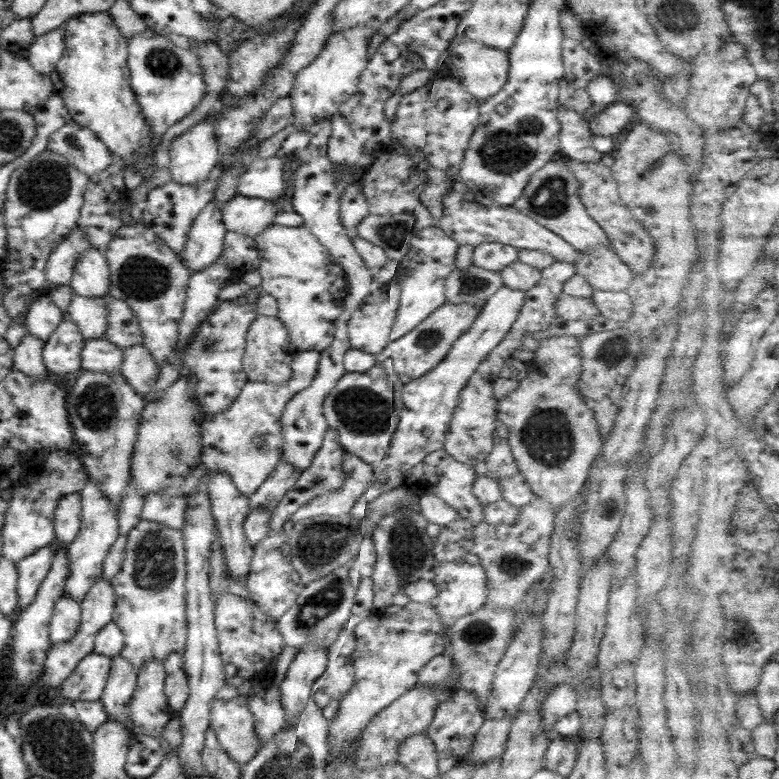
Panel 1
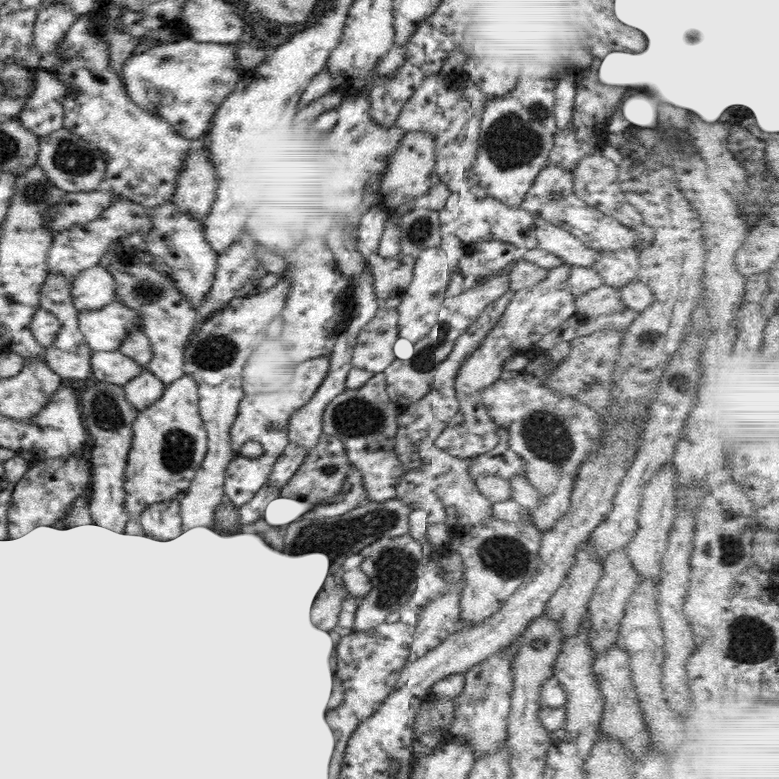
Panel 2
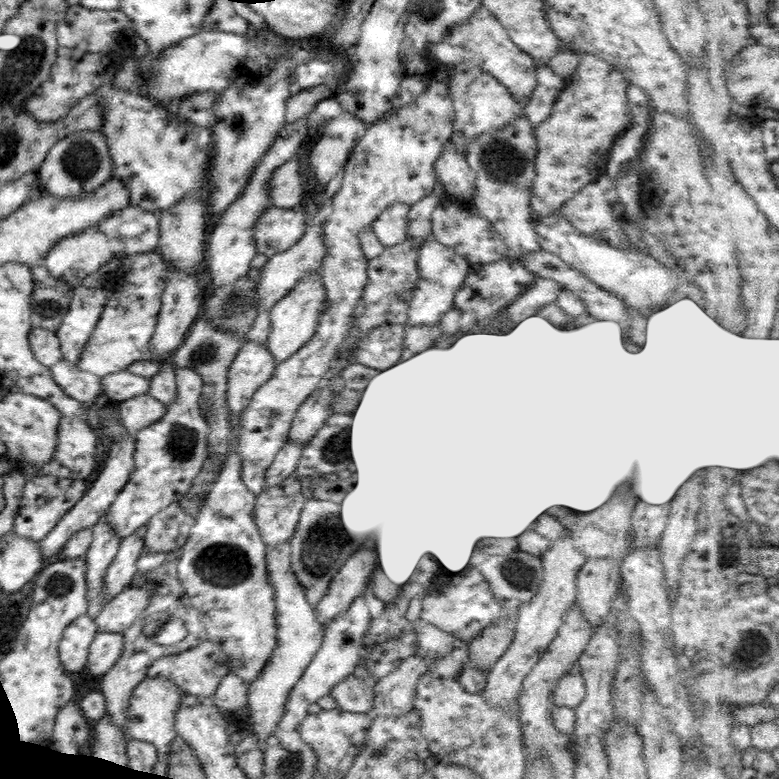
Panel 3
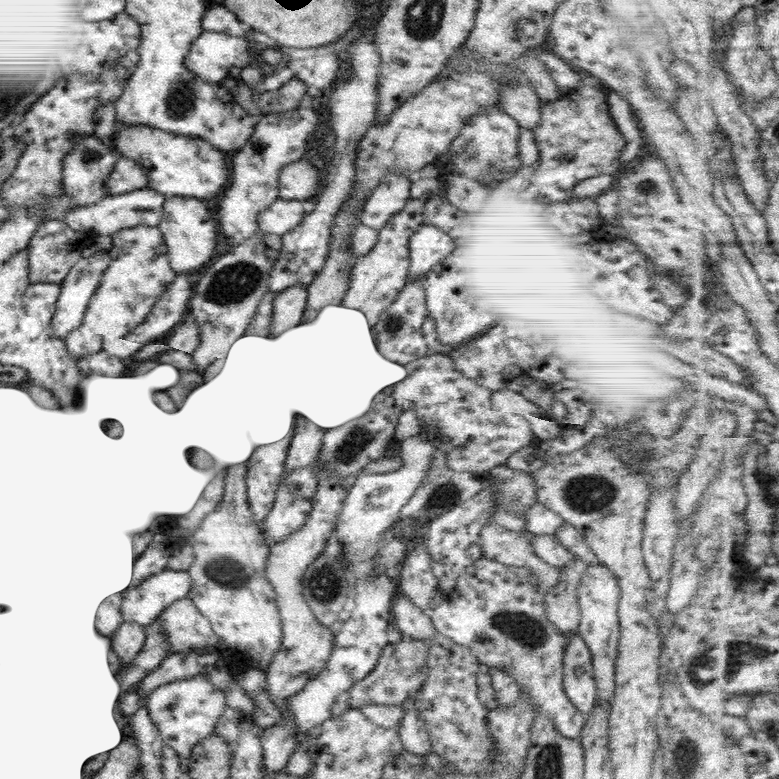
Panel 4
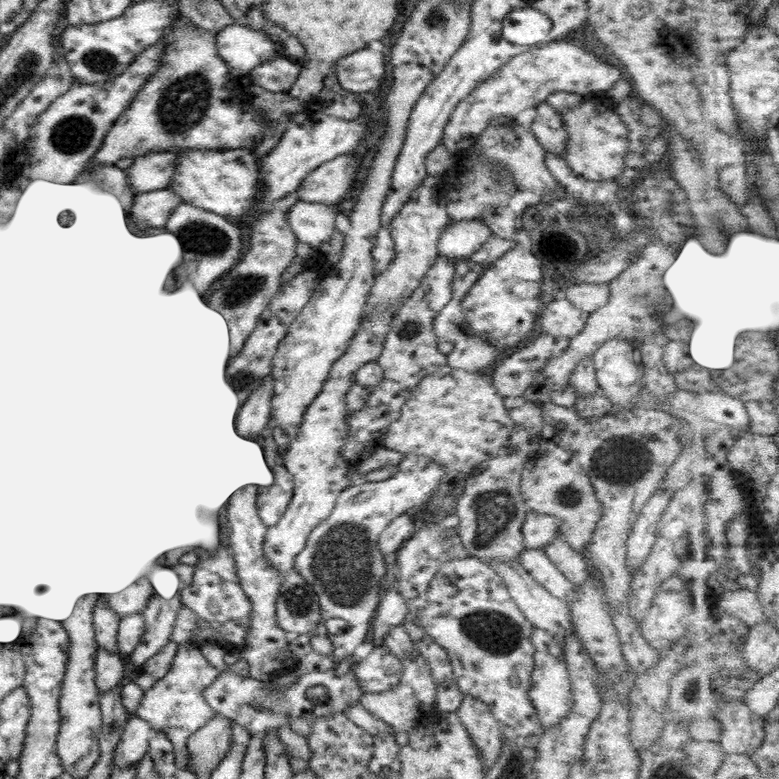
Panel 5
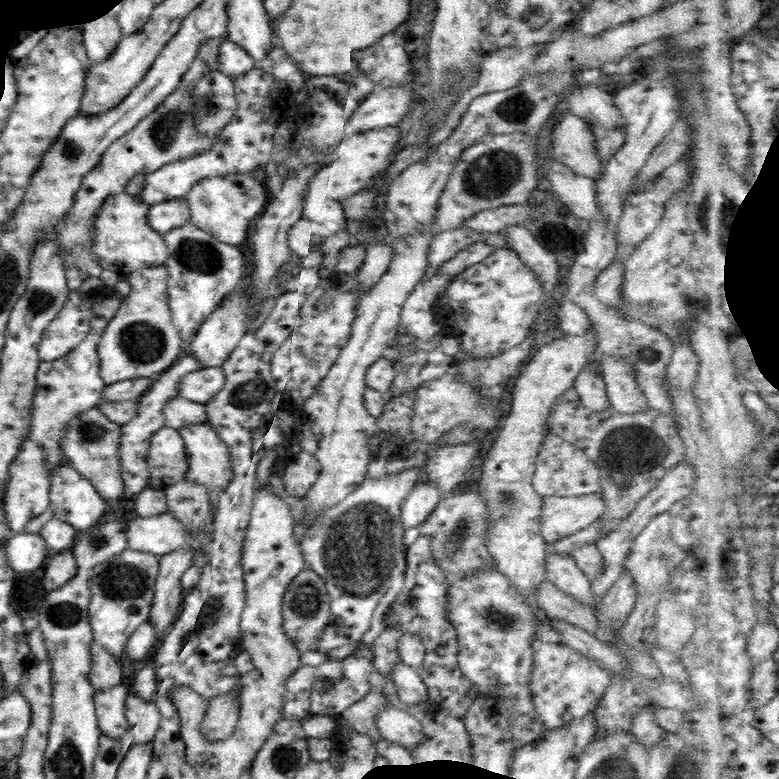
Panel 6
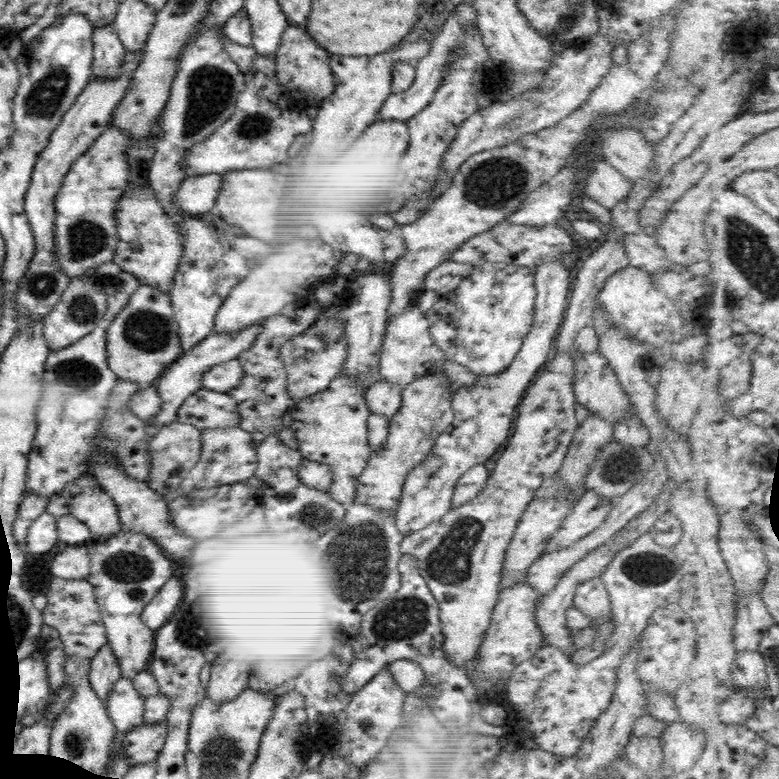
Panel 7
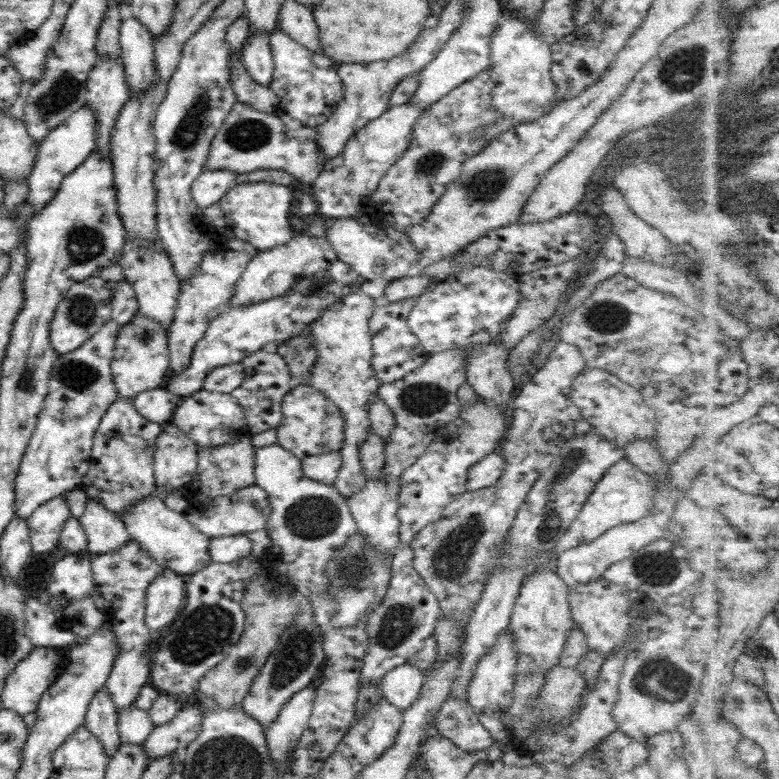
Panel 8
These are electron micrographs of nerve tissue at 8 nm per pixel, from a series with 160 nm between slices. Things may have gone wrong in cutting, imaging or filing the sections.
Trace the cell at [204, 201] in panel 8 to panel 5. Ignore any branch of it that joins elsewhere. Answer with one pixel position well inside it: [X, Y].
[150, 210]

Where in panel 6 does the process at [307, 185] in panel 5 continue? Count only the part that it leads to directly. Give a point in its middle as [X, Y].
[346, 166]

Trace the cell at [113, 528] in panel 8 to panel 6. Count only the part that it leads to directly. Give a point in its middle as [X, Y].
[72, 498]

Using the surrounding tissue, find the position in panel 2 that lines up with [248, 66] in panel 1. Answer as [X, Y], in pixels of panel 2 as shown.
[266, 51]

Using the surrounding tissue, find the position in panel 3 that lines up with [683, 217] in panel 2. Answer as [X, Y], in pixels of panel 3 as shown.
[693, 254]

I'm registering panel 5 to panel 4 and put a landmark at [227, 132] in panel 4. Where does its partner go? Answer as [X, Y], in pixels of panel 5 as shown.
[243, 132]

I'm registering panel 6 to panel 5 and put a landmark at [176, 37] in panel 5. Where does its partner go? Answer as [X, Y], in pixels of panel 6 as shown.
[169, 53]

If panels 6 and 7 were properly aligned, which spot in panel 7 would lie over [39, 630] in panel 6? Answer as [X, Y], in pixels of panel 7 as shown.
[46, 611]

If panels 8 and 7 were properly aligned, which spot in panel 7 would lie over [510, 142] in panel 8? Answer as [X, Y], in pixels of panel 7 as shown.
[514, 143]

